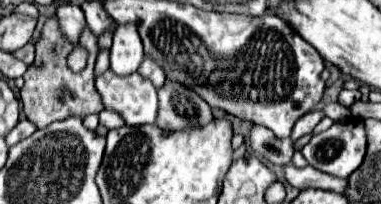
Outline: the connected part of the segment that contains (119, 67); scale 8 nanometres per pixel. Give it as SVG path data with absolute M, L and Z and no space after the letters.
M119 24L111 46L111 72L117 76L133 74L139 70L143 56L143 44L135 24Z

